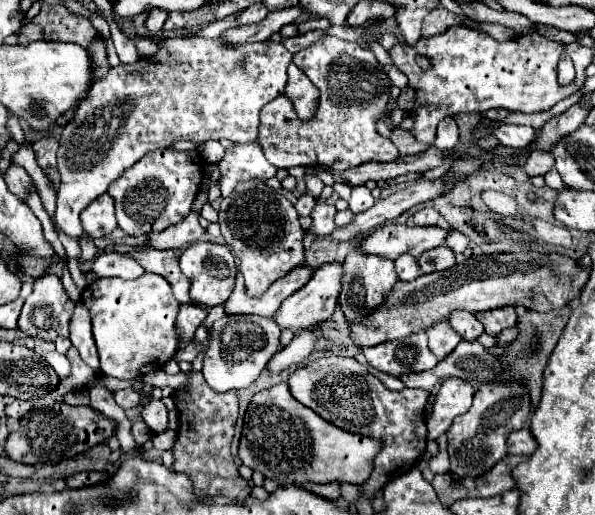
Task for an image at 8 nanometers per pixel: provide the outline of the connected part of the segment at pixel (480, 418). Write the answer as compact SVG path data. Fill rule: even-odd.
M485 384L479 392L475 392L473 406L465 414L459 414L447 430L451 472L455 472L457 476L479 476L493 468L503 456L507 456L507 436L513 430L523 428L527 418L529 394L523 384Z

